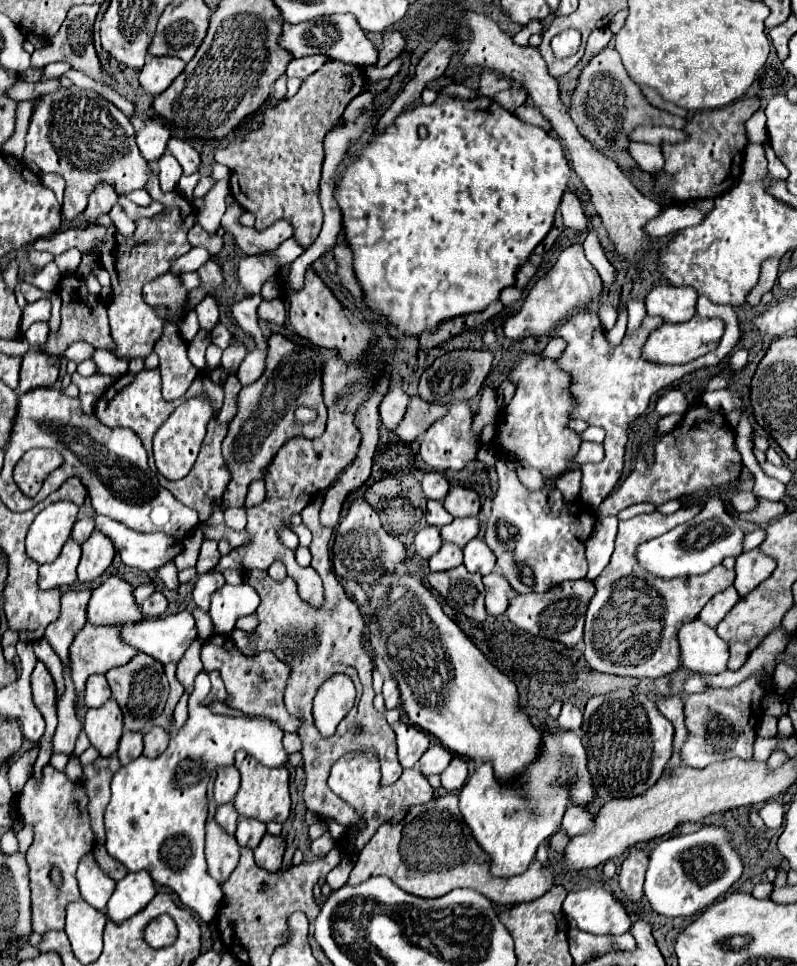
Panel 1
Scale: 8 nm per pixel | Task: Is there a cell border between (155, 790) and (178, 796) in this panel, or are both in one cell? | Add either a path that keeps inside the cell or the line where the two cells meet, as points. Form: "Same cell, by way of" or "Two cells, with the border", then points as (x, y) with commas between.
Same cell, by way of (166, 799)

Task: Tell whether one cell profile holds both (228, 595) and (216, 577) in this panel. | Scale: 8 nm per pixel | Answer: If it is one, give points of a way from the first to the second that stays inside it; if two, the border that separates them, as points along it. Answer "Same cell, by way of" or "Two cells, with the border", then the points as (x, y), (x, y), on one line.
Two cells, with the border (208, 613), (208, 611), (210, 610), (211, 596), (219, 588), (221, 588), (221, 586), (224, 586), (226, 584)

